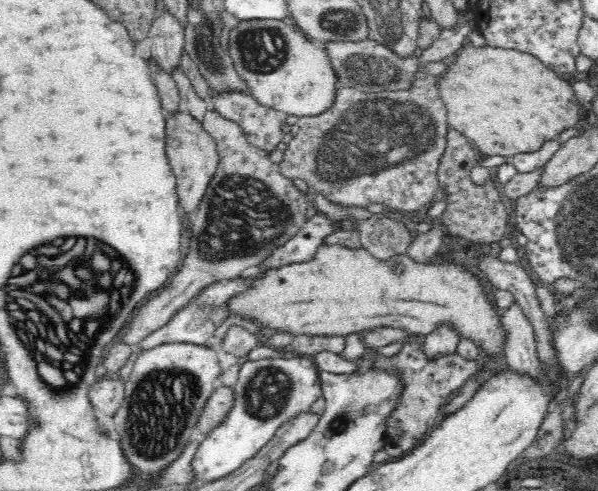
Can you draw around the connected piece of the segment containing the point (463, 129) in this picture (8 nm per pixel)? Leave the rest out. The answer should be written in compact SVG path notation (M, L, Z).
M471 44L463 45L459 48L453 58L448 61L447 69L443 73L437 75L435 79L435 88L443 100L444 106L447 110L446 120L448 125L455 128L459 133L467 136L471 142L475 143L477 151L487 156L500 155L504 157L511 157L518 153L535 151L541 144L548 139L557 139L559 133L571 127L576 127L581 122L582 107L578 107L574 103L573 98L573 84L559 78L557 73L549 71L547 67L543 66L542 63L527 53L521 53L517 50L503 49L502 47L493 47L485 45L485 47L475 47Z

